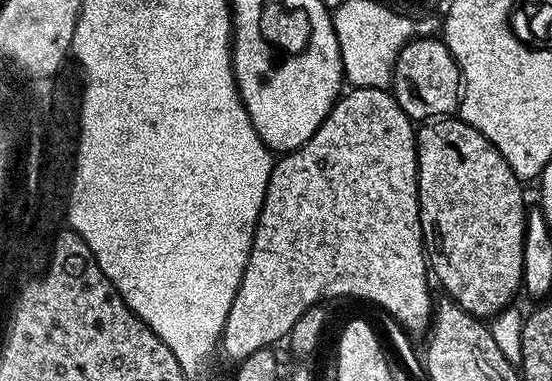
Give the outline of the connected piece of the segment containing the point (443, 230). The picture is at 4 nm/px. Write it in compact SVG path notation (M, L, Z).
M445 117L425 122L416 133L416 160L418 161L419 221L422 225L425 250L429 258L431 274L436 277L445 290L444 293L455 304L481 319L490 319L505 310L512 297L521 290L523 275L523 241L527 227L527 210L524 205L522 180L511 171L510 165L503 159L502 153L478 133L470 124L459 117Z

